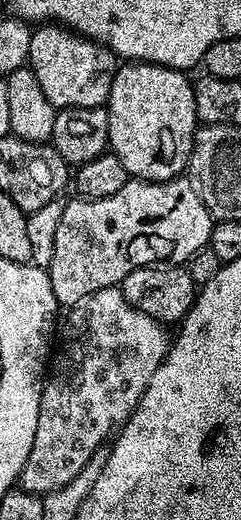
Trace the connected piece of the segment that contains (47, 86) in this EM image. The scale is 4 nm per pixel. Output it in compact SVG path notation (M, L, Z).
M41 24L30 36L27 65L31 72L35 72L35 80L39 82L39 88L43 88L43 96L47 96L47 100L51 100L53 107L59 111L105 106L119 59L105 46L90 42L60 24Z

